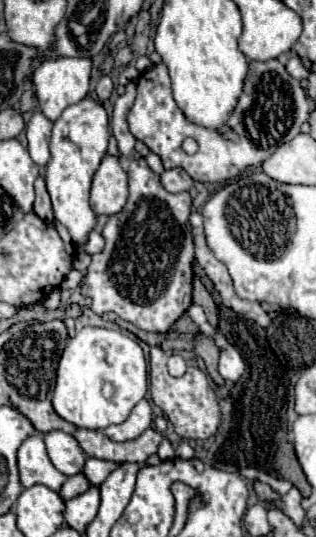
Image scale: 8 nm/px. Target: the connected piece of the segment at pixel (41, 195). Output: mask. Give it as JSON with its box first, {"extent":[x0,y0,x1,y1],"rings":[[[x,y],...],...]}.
{"extent":[34,176,54,224],"rings":[[[38,176],[36,182],[34,182],[34,188],[36,188],[36,202],[34,202],[34,212],[46,220],[48,224],[54,222],[54,214],[52,214],[52,204],[50,204],[50,196],[46,192],[46,180],[44,176]]]}

